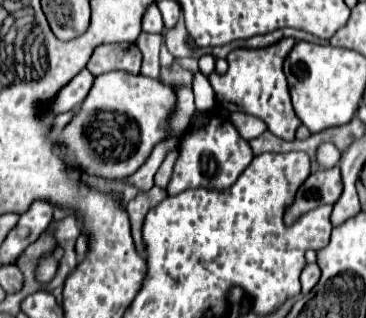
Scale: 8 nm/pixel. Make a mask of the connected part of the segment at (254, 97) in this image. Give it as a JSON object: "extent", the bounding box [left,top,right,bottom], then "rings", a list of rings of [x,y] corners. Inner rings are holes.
{"extent":[208,37,300,141],"rings":[[[284,37],[278,43],[264,47],[264,49],[234,49],[228,55],[228,71],[224,75],[218,75],[216,71],[208,75],[208,81],[216,93],[216,103],[226,109],[226,111],[244,111],[252,113],[254,117],[262,119],[268,129],[286,141],[294,139],[294,133],[300,125],[300,119],[296,117],[292,103],[290,103],[290,93],[288,93],[288,83],[282,71],[282,61],[294,47],[296,39]]]}

